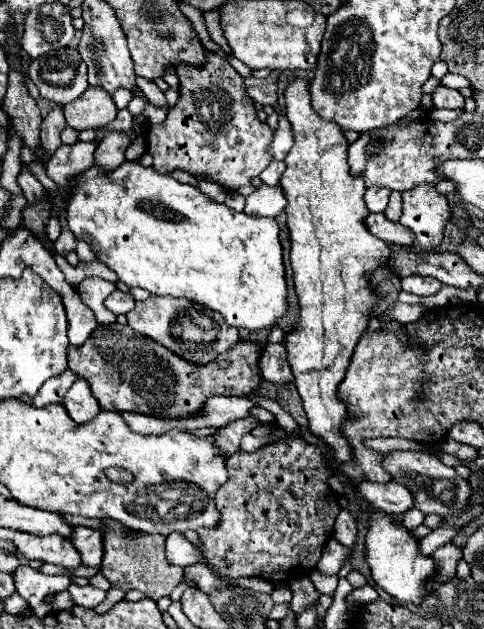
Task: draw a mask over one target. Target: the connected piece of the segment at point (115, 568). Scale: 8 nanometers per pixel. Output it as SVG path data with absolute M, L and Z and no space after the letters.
M106 521L106 523L110 525L110 529L104 529L102 575L110 581L110 585L124 593L130 589L138 589L152 601L170 595L172 589L182 581L182 569L168 563L166 549L164 549L166 537L138 533L138 539L128 539L124 525L116 521Z

